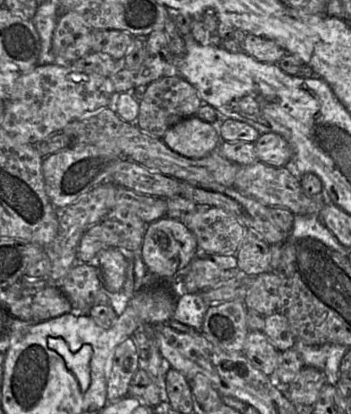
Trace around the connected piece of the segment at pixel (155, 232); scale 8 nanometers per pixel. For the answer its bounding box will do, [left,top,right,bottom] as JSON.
[139,217,200,280]

